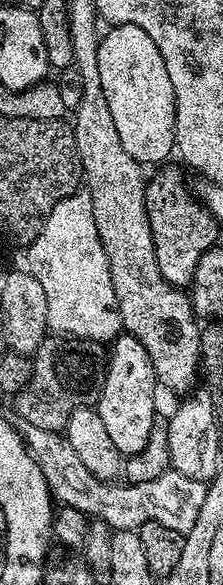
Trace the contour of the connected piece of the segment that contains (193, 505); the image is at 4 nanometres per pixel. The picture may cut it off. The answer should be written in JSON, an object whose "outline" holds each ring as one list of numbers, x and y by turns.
{"outline":[[29,425,22,430,22,435,27,450,31,452,31,458,41,467,47,487,60,506,68,505,86,513,88,518,104,521,113,531,138,531,143,522,156,521,161,523,161,527,169,527,186,535,193,523,197,523,197,511,201,511,201,503,205,503,207,494,207,485,204,482,188,479,173,468,166,469,150,483,129,485,102,481,85,467,85,463,81,463,81,459,77,459,77,451,73,451,63,433,41,431,41,427]]}

